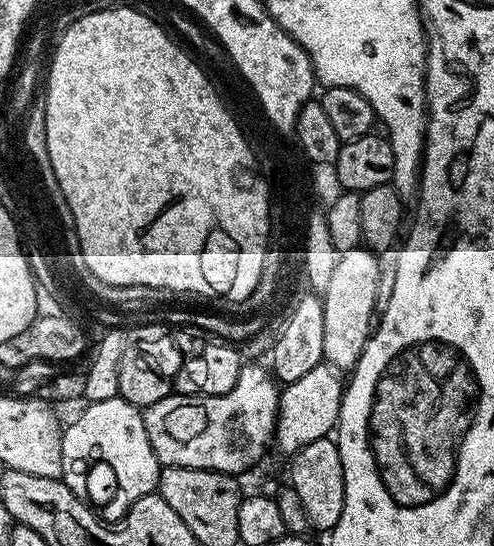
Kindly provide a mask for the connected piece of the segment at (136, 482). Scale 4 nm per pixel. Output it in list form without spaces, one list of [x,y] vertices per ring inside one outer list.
[[[119,395],[108,398],[104,402],[87,403],[85,407],[86,409],[70,425],[65,425],[61,433],[63,456],[61,479],[68,486],[68,490],[72,490],[72,494],[86,498],[89,497],[90,492],[90,464],[98,461],[107,464],[114,474],[114,493],[111,494],[110,501],[103,506],[102,512],[100,508],[100,516],[106,522],[121,522],[125,520],[127,512],[137,500],[151,495],[157,489],[160,465],[152,450],[152,442],[148,442],[146,422],[139,409],[133,408]]]

